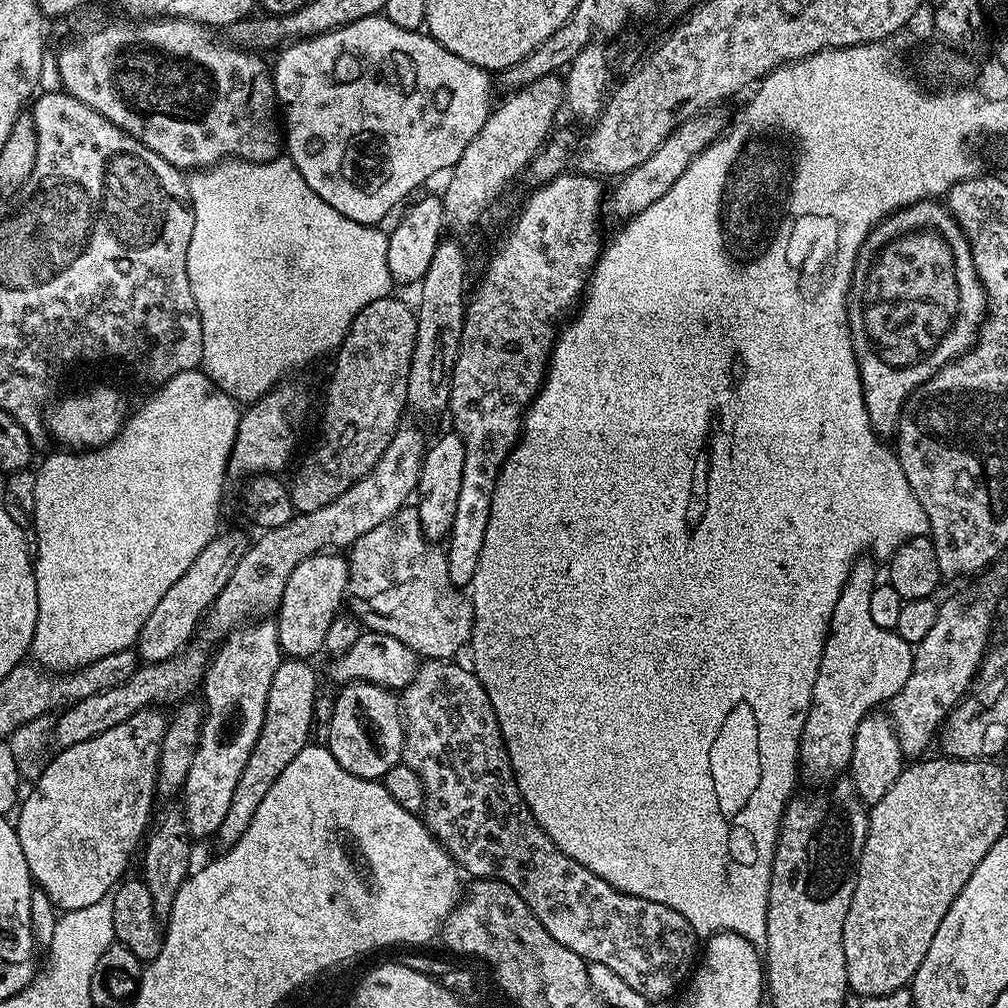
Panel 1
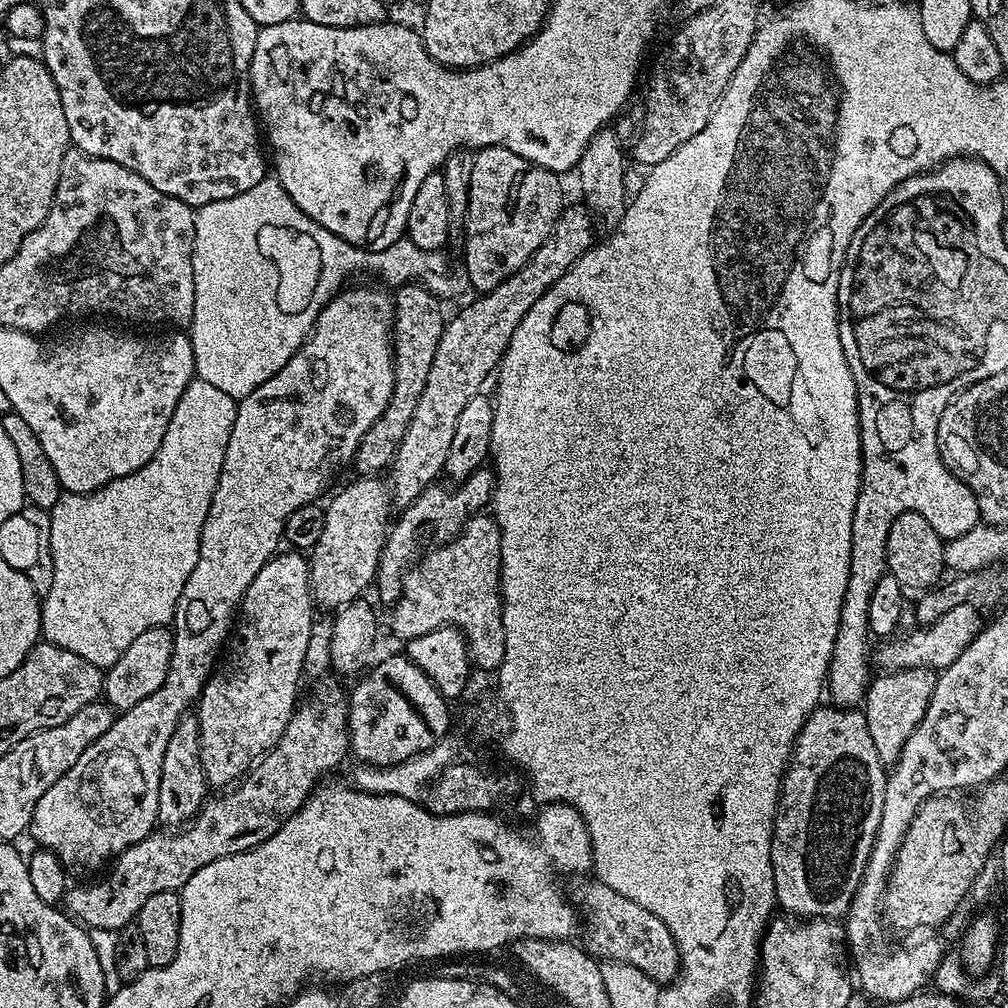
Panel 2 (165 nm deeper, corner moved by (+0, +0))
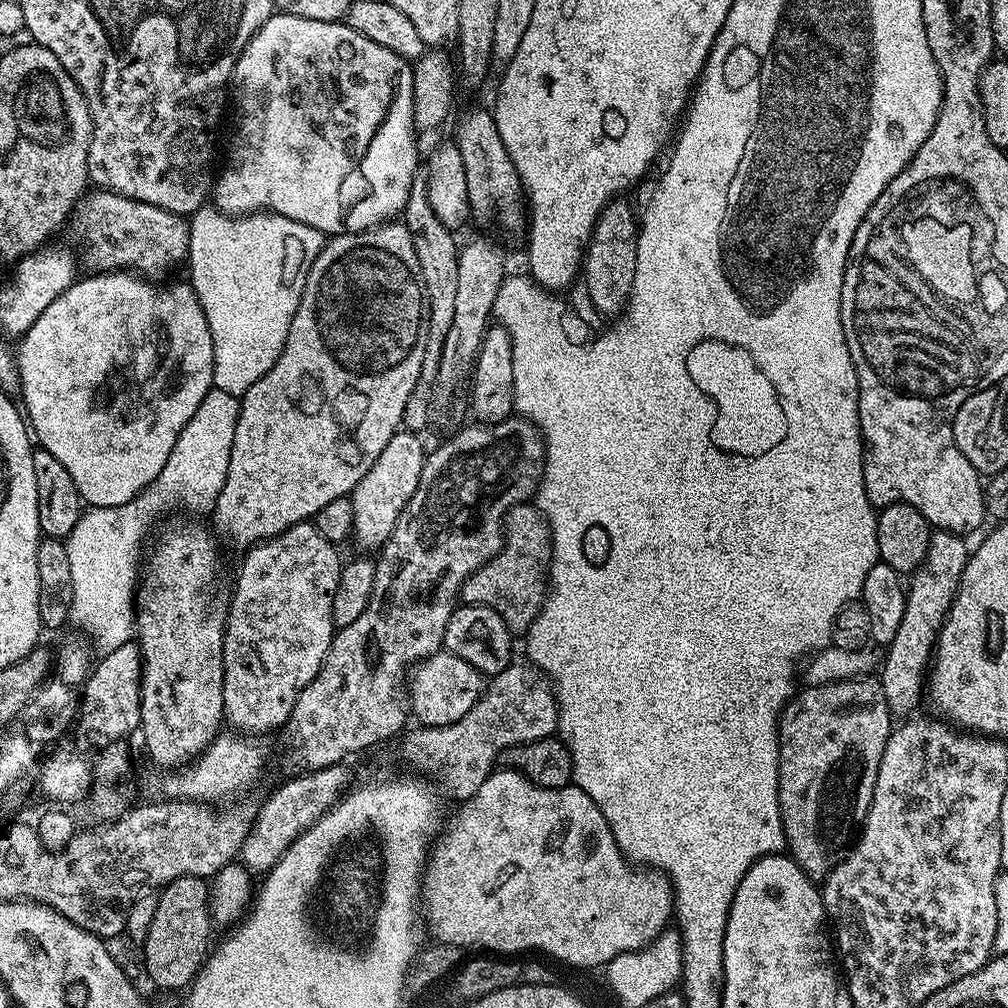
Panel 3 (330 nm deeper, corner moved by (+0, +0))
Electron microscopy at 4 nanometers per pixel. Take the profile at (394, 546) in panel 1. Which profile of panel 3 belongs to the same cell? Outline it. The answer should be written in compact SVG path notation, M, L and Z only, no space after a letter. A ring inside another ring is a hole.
M535 503L515 504L504 517L504 544L500 553L493 560L488 560L460 587L459 599L465 604L490 606L504 619L506 626L513 634L527 633L534 618L540 613L548 591L548 565L552 562L552 535L548 533L548 524L544 515L537 510Z

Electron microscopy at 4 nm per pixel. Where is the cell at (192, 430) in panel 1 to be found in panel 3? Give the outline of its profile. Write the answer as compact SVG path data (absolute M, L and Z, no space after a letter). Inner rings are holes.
M213 386L206 398L202 398L202 406L194 410L194 418L186 422L178 442L174 442L174 450L170 450L162 474L158 474L144 492L122 506L89 507L81 515L78 526L74 526L67 536L73 586L68 619L71 627L85 632L83 635L97 653L118 650L118 646L133 639L136 589L142 572L142 545L149 539L157 521L172 514L167 512L175 508L185 508L188 511L185 513L196 518L207 517L214 510L218 494L222 494L222 486L228 477L234 426L238 426L239 413L237 396Z

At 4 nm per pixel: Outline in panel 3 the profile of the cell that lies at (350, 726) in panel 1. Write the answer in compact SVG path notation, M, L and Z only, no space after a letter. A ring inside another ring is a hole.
M441 650L421 660L419 664L411 669L410 675L406 680L406 688L412 691L412 704L410 700L410 712L417 716L419 723L425 728L441 728L447 724L458 722L462 718L462 714L468 713L470 706L474 706L474 702L478 702L478 698L484 693L486 687L486 678L474 666L470 666L468 662L462 662L462 658L458 658L454 654L450 654L446 650Z

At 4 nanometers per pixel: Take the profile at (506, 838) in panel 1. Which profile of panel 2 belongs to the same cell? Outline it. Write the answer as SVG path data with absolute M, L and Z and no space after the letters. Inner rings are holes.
M595 878L582 881L570 892L570 900L582 921L582 944L588 955L601 961L629 963L660 986L681 975L682 958L674 942L675 934L666 926L666 922L662 922L662 918L658 918L658 914L650 914L646 906L630 902L630 898L618 894L618 890L610 890L610 886Z

